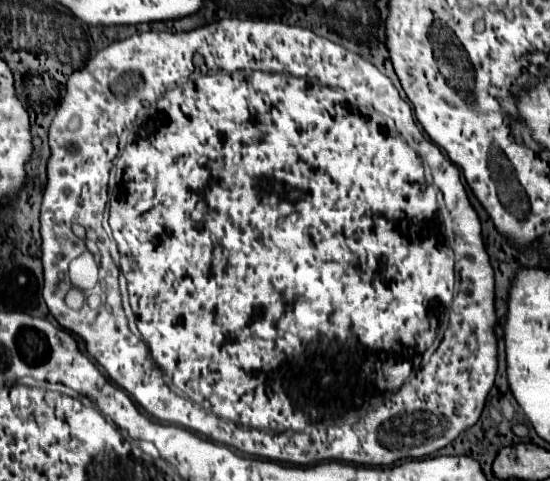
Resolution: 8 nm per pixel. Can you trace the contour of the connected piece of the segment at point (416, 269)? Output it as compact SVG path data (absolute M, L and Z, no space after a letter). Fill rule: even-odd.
M220 19L214 23L208 23L204 27L192 29L192 31L172 32L172 31L157 31L150 30L146 33L135 33L132 37L124 39L124 41L114 41L108 47L104 47L102 51L96 53L96 57L92 57L86 67L82 67L80 71L74 71L70 75L70 79L66 81L66 95L56 111L56 117L50 125L48 131L48 145L50 145L50 159L46 165L46 173L48 173L48 181L46 181L46 189L43 192L43 199L40 211L40 235L42 238L41 244L41 261L43 266L44 285L42 288L42 297L52 313L52 317L60 323L60 327L64 327L66 331L78 335L84 345L86 351L96 359L96 363L100 363L100 367L108 373L108 377L120 385L124 391L128 391L136 403L140 407L144 407L152 417L156 417L158 421L164 423L172 423L172 425L182 425L186 429L198 431L202 435L206 435L208 439L216 441L216 443L224 443L224 445L232 445L234 449L248 453L248 455L258 455L258 457L266 457L272 461L282 461L282 463L290 463L290 465L310 465L316 461L344 461L344 463L356 463L356 465L392 465L396 461L408 459L408 447L410 447L410 459L422 459L426 455L432 455L434 451L446 447L450 441L454 441L464 429L472 427L480 415L482 409L486 405L486 397L494 385L496 379L496 371L498 371L498 339L494 335L494 327L496 327L496 307L494 307L494 273L492 273L492 265L488 259L488 253L484 249L482 243L482 235L480 235L480 221L476 211L472 209L468 195L464 191L464 185L460 183L458 175L458 167L443 154L441 149L427 137L422 135L422 131L418 129L412 109L410 105L398 95L396 87L392 85L392 81L380 73L370 61L362 59L360 55L346 51L344 47L330 43L328 39L322 39L318 35L314 35L310 29L302 29L302 27L294 27L294 25L286 25L276 21L262 21L262 19ZM116 159L116 171L120 173L120 181L122 181L122 203L112 201L110 203L110 227L114 233L114 239L107 232L107 228L102 225L103 213L107 211L108 201L112 195L112 187L116 185L116 181L110 179L110 169L112 169L112 161ZM81 225L85 228L89 238L93 238L98 247L96 260L101 266L103 273L99 273L99 281L97 286L91 291L85 292L88 296L90 293L96 293L101 297L100 307L92 309L88 303L82 305L82 309L70 309L64 301L66 293L72 289L72 283L68 279L68 263L76 257L76 247L78 247L78 255L82 255L86 251L86 245L76 237L72 226ZM110 249L118 249L120 251L120 266L119 260L114 260L110 254ZM454 253L456 253L456 263L458 263L458 273L460 273L460 287L455 296L458 299L454 301L454 283L456 283L456 271L454 271ZM119 278L125 278L128 281L128 293L130 293L130 305L132 311L138 319L138 329L142 333L142 339L138 339L130 329L128 329L128 319L122 307L122 298L119 286ZM444 327L444 335L438 343L438 347L434 349L434 353L430 355L430 367L422 367L424 361L424 353L432 347L432 343L436 341L440 329Z

